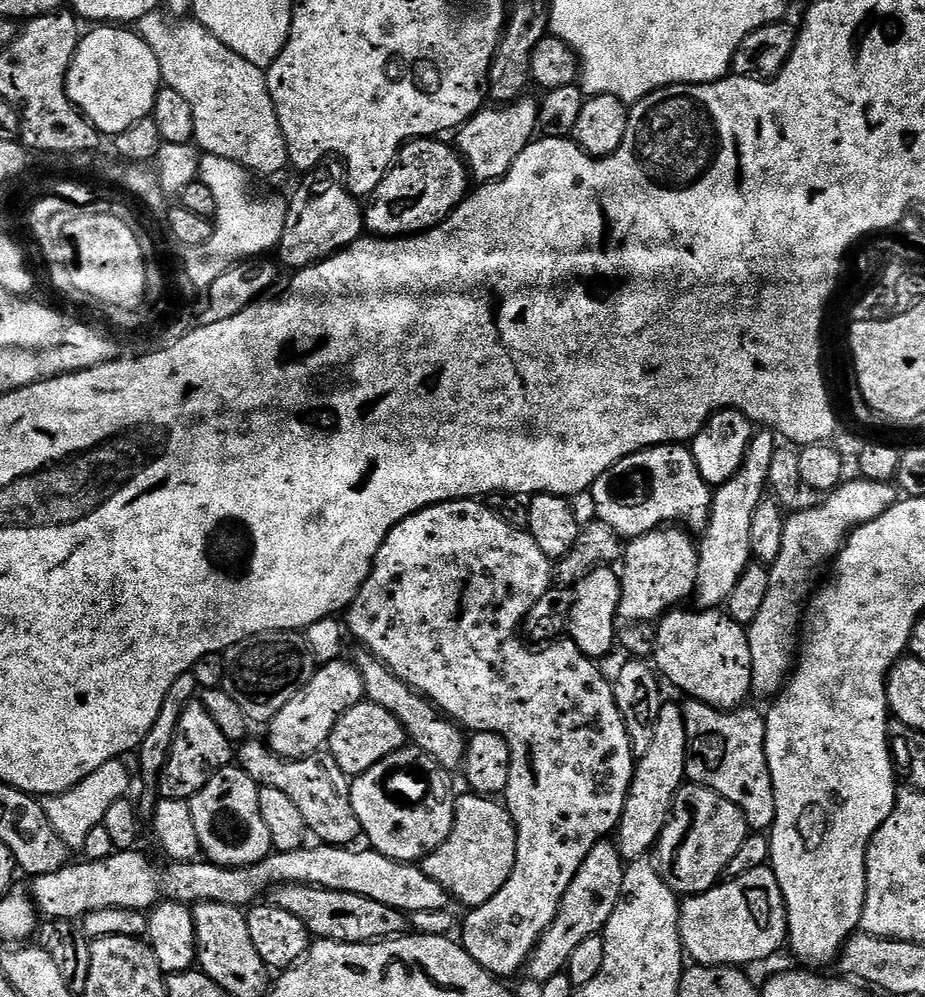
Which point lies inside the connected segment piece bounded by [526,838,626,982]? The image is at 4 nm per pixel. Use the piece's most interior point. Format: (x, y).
(584, 910)

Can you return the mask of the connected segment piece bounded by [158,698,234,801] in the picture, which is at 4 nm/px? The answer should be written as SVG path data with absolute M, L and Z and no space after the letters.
M199 698L189 700L178 718L178 726L174 734L174 746L168 764L158 781L158 796L161 800L192 799L198 790L202 790L218 774L218 770L229 767L234 760L234 746L218 730L214 718L206 714L206 706Z

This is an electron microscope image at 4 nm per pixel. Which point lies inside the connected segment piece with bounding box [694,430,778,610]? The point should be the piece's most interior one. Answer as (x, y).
(723, 552)

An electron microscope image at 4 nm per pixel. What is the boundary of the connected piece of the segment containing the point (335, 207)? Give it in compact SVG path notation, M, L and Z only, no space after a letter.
M343 183L320 184L316 189L304 184L288 200L286 230L282 230L278 249L279 263L291 270L308 268L320 260L329 260L335 252L349 248L365 232L361 201Z

